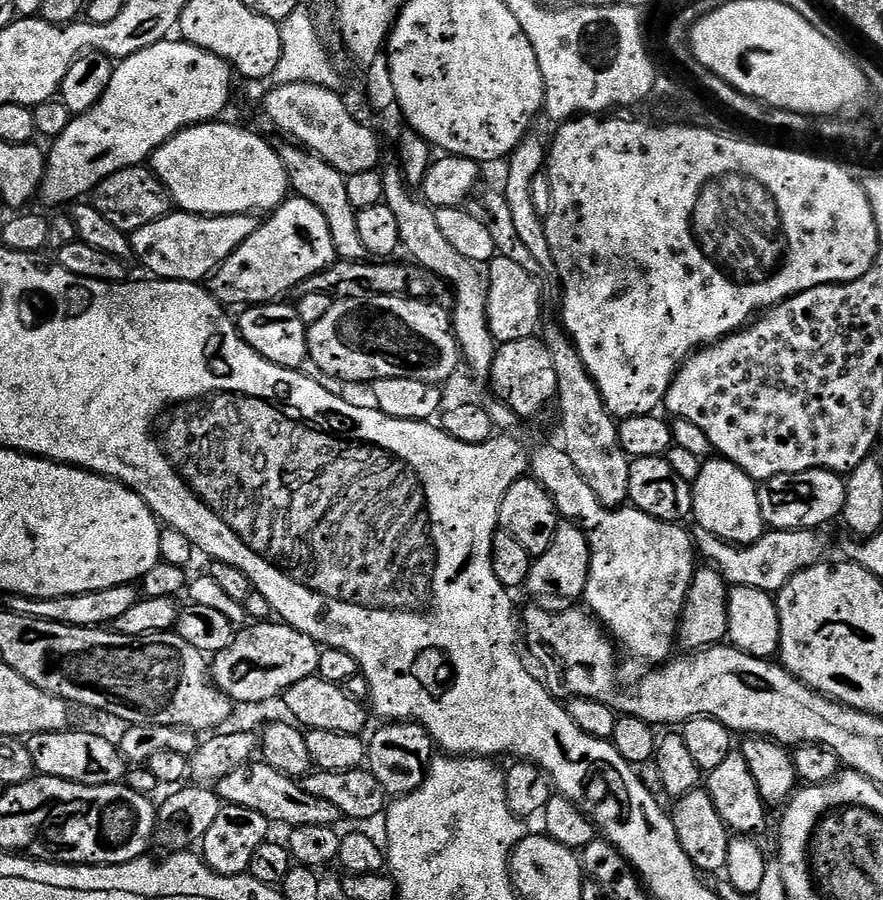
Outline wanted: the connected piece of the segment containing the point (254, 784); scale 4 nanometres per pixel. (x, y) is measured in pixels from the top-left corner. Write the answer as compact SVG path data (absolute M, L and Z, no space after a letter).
M249 762L224 773L216 781L214 788L224 804L258 810L258 814L262 814L270 822L276 823L277 820L280 824L288 824L287 826L336 826L342 820L337 808L330 806L330 802L322 802L322 798L311 796L299 779L282 774L274 770L274 766L263 762Z

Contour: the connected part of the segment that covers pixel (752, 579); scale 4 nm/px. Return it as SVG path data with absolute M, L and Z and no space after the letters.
M697 527L695 531L694 548L699 559L715 568L729 585L737 588L750 586L754 590L775 594L781 592L794 574L813 568L825 559L821 533L811 528L768 530L752 544L729 544L702 527Z

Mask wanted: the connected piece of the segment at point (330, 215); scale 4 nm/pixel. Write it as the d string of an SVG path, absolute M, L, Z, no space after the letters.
M295 142L285 145L285 148L279 149L279 154L288 175L289 189L295 195L306 198L306 202L314 202L314 206L318 206L318 210L326 214L326 226L330 226L330 238L334 238L334 250L340 260L361 259L362 249L356 222L357 209L350 206L350 198L346 195L346 177L307 148L302 148Z

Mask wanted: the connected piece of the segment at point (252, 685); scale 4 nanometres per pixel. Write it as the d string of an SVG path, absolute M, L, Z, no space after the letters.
M249 623L240 630L245 632L237 631L230 644L211 657L212 683L237 705L260 704L263 700L274 699L275 696L276 699L283 697L284 691L294 686L294 682L302 682L302 678L318 673L321 645L288 624L272 623Z

